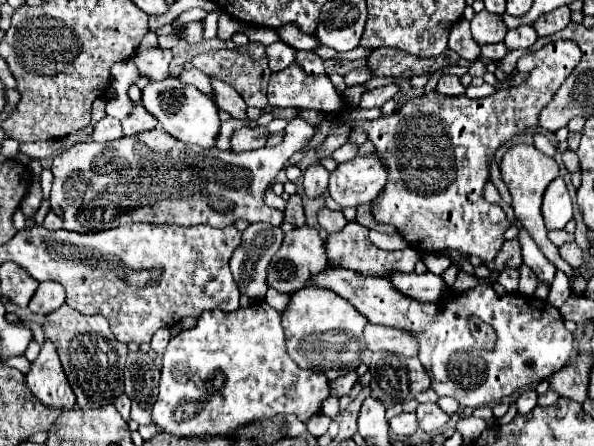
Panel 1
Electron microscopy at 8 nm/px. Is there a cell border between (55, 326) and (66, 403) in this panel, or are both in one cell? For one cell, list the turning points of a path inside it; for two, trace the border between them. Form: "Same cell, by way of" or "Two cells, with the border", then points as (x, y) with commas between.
Two cells, with the border (46, 338), (53, 341), (53, 343), (55, 343), (55, 345), (57, 346), (57, 351), (65, 375), (67, 376), (71, 389), (75, 394), (76, 403)

